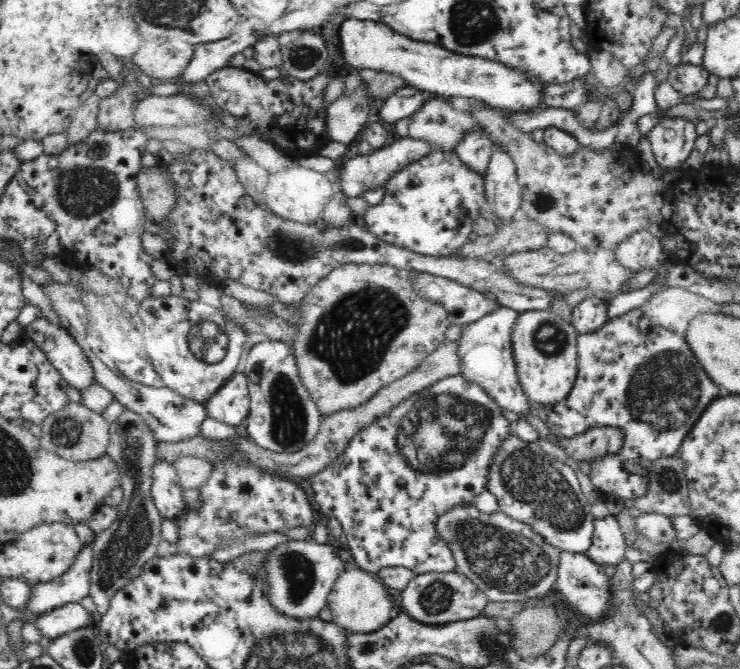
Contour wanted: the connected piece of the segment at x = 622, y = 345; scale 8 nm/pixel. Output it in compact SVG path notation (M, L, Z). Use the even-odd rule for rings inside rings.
M640 308L630 310L619 318L609 319L596 332L578 333L577 342L579 364L574 387L564 401L540 409L540 429L558 439L573 437L598 425L622 429L625 436L621 450L616 455L601 457L586 465L582 477L595 500L613 506L626 506L647 491L648 483L644 475L647 469L660 458L679 453L682 441L698 416L714 400L714 396L718 396L718 388L690 352L683 334L664 329L648 319ZM637 466L642 468L641 472L633 469Z

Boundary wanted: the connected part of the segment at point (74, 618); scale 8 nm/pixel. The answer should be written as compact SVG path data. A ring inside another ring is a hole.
M70 602L54 608L54 612L33 618L32 622L40 629L45 643L78 628L92 626L95 619L93 610L84 603Z

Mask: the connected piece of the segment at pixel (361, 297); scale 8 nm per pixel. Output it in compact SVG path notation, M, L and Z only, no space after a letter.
M343 264L318 281L298 305L302 325L281 319L267 306L256 307L227 295L211 295L227 320L237 323L254 340L267 339L291 344L297 359L298 375L316 403L321 418L339 410L351 409L376 396L382 388L396 382L416 367L454 334L448 311L436 302L422 298L413 287L409 271L389 264Z

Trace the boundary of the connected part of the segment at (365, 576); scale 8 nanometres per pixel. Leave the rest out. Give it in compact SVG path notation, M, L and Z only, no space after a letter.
M353 565L338 575L327 597L333 622L352 633L369 633L382 628L397 610L394 593L379 577Z

